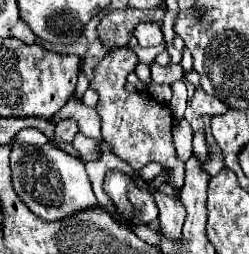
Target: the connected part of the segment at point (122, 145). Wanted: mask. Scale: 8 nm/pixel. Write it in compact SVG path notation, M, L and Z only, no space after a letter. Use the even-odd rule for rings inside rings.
M122 47L106 53L104 59L94 67L90 89L98 93L96 113L102 119L104 143L112 149L116 157L120 157L137 171L152 161L160 163L164 169L170 171L168 185L172 185L180 193L184 179L184 161L176 157L176 149L172 143L172 111L168 109L168 105L156 103L148 93L128 93L124 89L126 77L130 71L136 69L136 65L136 53L130 47Z

